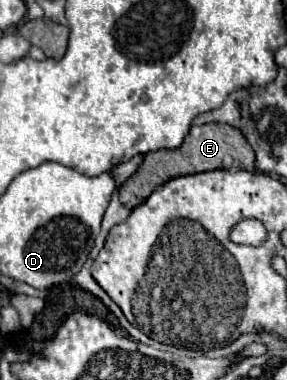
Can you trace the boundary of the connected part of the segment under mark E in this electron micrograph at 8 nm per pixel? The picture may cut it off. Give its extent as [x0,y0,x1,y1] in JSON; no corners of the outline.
[120,123,254,209]

